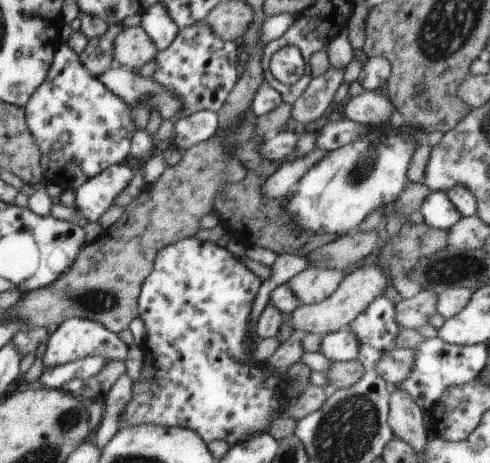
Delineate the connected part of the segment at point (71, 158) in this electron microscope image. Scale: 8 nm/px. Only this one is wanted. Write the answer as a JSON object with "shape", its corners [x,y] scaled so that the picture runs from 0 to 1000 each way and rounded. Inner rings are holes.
{"shape":[[[124,95],[110,121],[94,171],[51,227],[49,248],[61,287],[84,326],[84,359],[98,397],[122,400],[129,410],[155,415],[186,382],[233,354],[265,348],[271,287],[282,279],[265,255],[263,233],[216,186],[192,166],[161,130],[161,119],[137,95]]]}

